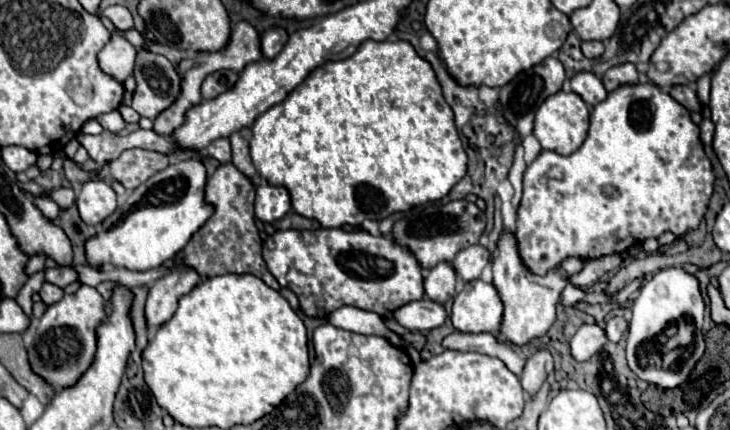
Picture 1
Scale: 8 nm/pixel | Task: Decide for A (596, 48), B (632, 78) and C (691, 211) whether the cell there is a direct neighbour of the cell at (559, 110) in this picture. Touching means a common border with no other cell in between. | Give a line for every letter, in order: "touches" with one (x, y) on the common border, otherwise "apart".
A: apart
B: apart
C: touches (580, 144)

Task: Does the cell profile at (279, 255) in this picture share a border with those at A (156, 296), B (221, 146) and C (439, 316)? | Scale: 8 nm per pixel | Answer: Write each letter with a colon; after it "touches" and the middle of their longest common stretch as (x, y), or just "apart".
A: apart
B: apart
C: touches (407, 303)

